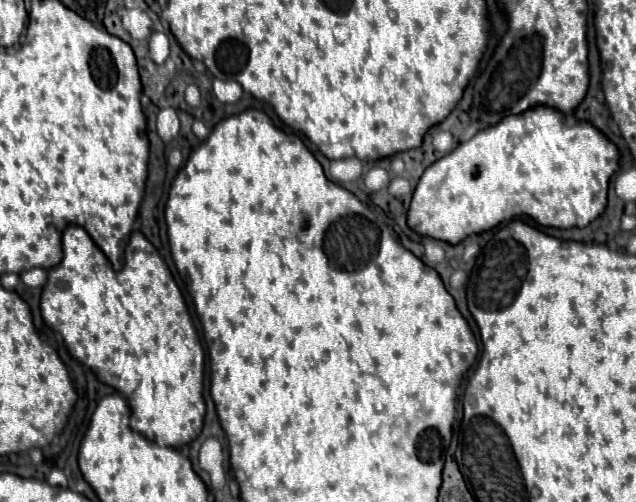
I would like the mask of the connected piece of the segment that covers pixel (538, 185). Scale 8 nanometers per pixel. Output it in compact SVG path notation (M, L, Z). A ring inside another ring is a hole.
M538 106L520 116L506 116L496 126L480 130L454 152L436 160L420 178L410 208L408 226L420 234L448 244L458 244L468 236L482 234L500 222L530 218L544 228L584 228L606 208L608 180L618 168L618 150L592 124L564 124L564 114Z

